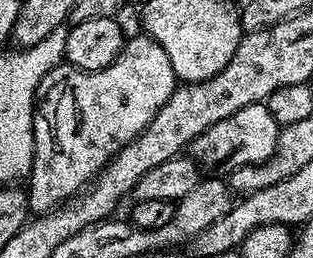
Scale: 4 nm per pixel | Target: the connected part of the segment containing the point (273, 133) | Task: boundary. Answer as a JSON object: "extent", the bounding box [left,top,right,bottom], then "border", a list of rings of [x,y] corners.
{"extent":[187,102,280,172],"border":[[[255,102],[234,112],[234,116],[226,116],[226,120],[218,120],[218,124],[210,124],[210,128],[202,132],[202,136],[188,145],[187,153],[197,166],[208,172],[220,172],[220,169],[227,172],[242,164],[265,162],[274,152],[280,127],[274,116],[270,116],[267,104]]]}

